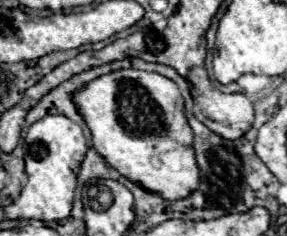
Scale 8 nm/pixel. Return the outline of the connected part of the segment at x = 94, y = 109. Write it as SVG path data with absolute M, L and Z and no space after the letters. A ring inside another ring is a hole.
M122 69L90 81L84 89L74 93L74 101L80 109L80 115L84 117L84 121L92 131L92 141L96 151L132 183L152 193L158 193L160 197L170 201L184 199L198 189L200 169L196 165L196 155L192 147L194 133L184 115L184 99L174 81L170 81L160 73Z

